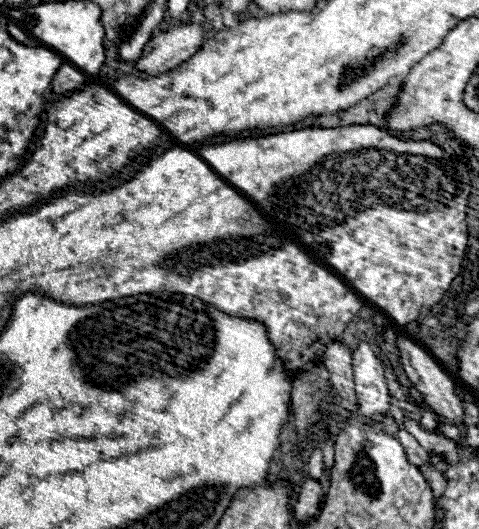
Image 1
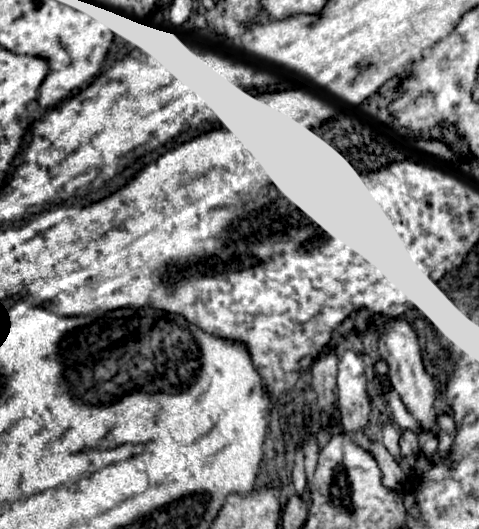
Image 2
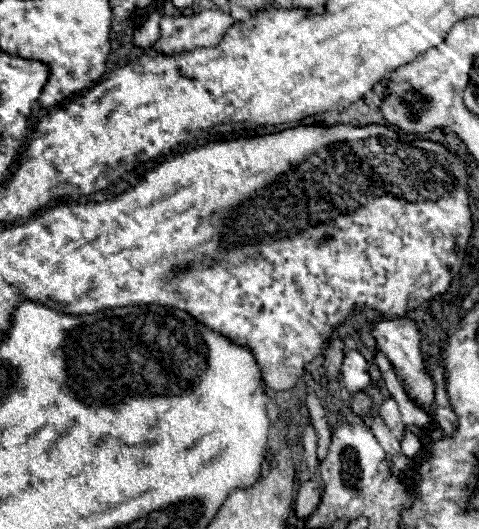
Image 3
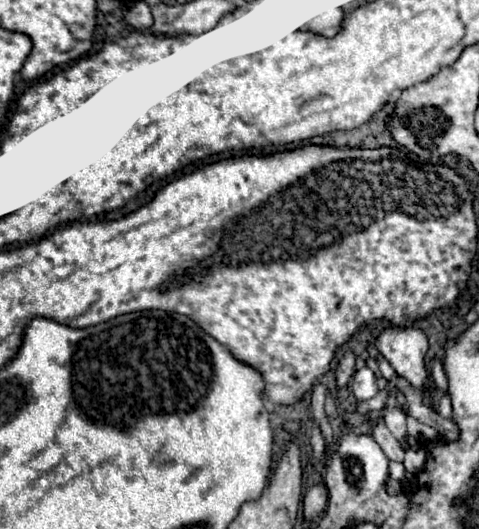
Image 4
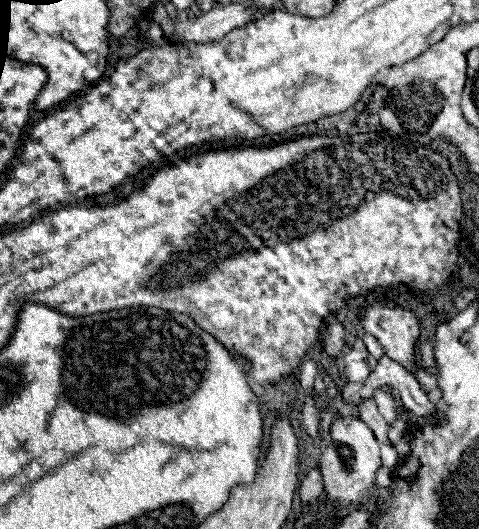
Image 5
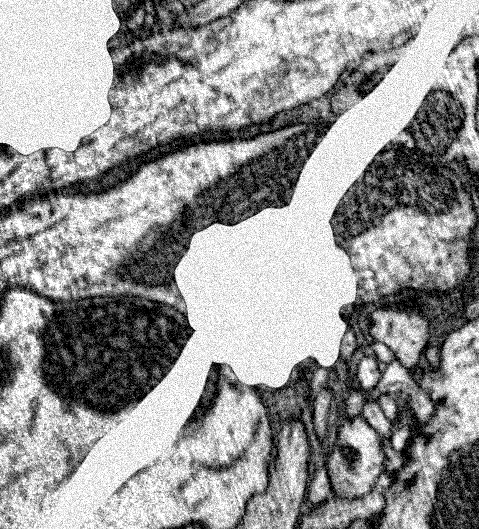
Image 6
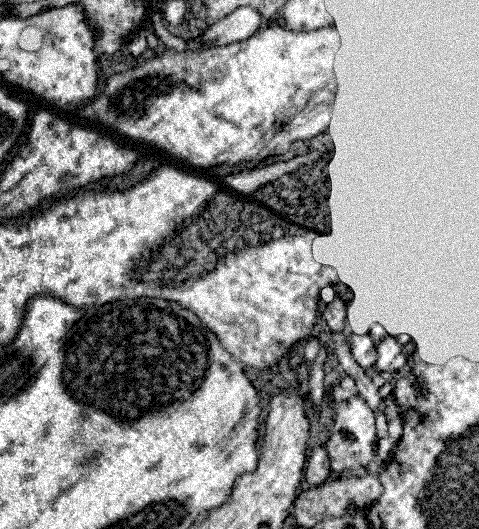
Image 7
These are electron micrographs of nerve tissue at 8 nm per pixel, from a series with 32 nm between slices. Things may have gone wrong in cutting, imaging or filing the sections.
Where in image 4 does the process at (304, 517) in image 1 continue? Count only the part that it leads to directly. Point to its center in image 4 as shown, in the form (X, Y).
(315, 501)

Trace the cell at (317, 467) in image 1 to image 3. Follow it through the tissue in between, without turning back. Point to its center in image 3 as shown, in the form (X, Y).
(310, 438)

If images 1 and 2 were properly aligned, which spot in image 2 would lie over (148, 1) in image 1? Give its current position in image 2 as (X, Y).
(151, 7)

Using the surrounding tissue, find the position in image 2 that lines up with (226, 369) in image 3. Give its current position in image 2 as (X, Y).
(221, 373)

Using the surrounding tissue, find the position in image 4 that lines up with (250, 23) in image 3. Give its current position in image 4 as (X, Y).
(242, 8)

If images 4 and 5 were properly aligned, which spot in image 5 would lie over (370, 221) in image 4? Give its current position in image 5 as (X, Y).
(360, 204)

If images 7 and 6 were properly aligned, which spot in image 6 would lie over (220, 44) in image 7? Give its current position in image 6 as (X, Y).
(212, 18)

